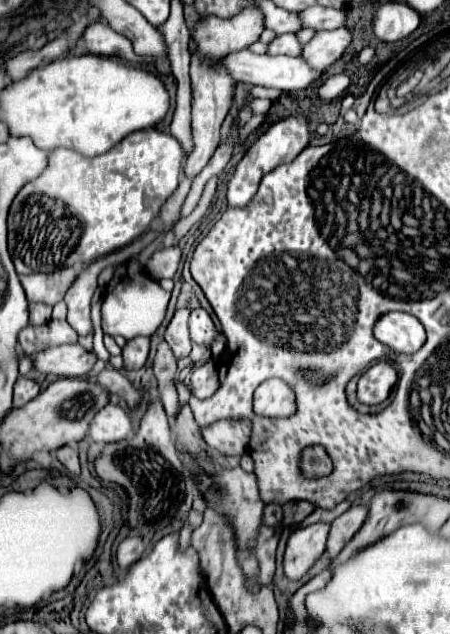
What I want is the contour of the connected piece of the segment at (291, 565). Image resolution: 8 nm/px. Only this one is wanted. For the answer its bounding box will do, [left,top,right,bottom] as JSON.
[284,522,330,580]

